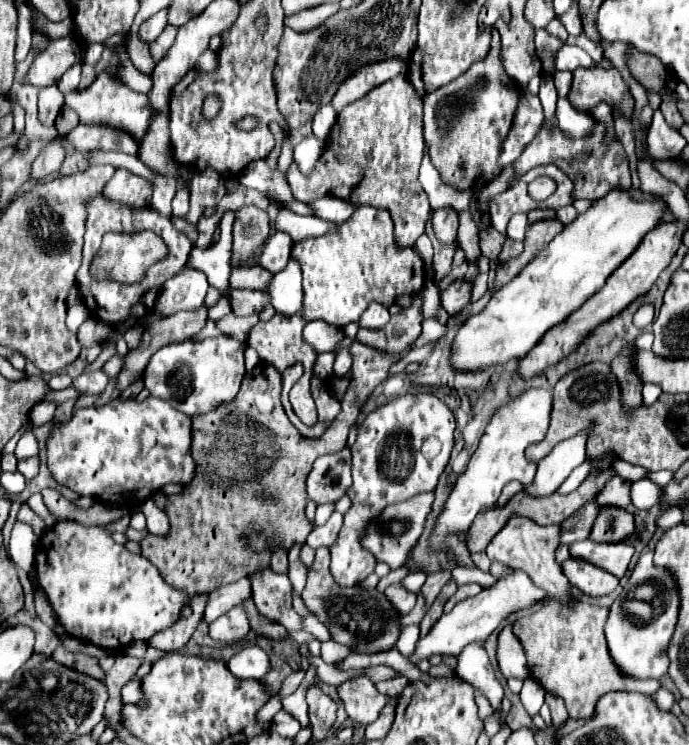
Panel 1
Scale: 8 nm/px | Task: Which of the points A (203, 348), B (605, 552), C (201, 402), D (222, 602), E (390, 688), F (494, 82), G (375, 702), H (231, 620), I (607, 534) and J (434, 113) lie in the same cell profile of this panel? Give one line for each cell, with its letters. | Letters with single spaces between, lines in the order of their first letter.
A C
B
D
E
F J
G
H
I

